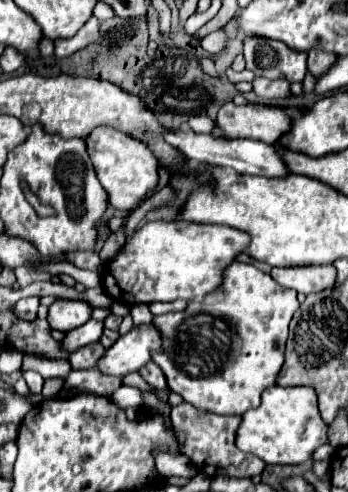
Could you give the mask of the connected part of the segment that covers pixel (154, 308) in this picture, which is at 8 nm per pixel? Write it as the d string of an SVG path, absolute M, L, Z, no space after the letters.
M182 300L168 303L155 302L150 304L150 312L152 312L154 316L160 316L160 314L167 314L170 312L178 312L178 310L182 310L182 308L186 308Z

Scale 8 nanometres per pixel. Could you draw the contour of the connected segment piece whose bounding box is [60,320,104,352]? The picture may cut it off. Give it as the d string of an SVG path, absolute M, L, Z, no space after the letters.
M88 320L84 326L66 332L64 340L60 342L60 348L66 350L66 352L74 352L74 350L78 350L78 348L82 348L82 346L86 346L90 342L96 342L102 336L102 328L104 328L102 322Z

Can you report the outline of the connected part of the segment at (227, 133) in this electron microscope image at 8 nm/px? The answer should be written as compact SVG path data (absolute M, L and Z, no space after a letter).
M226 102L216 116L216 126L222 130L222 136L228 140L250 138L274 144L286 130L290 130L292 118L274 106L236 106Z

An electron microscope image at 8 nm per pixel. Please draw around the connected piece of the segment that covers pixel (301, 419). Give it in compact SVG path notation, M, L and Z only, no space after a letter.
M274 384L274 386L266 388L262 392L262 404L254 410L248 410L242 416L242 426L238 428L238 438L236 438L236 446L242 452L250 452L250 454L258 456L260 460L264 460L266 464L302 464L302 462L308 462L308 460L312 460L314 452L322 444L328 444L328 424L320 418L316 392L308 386L282 388L282 386Z

